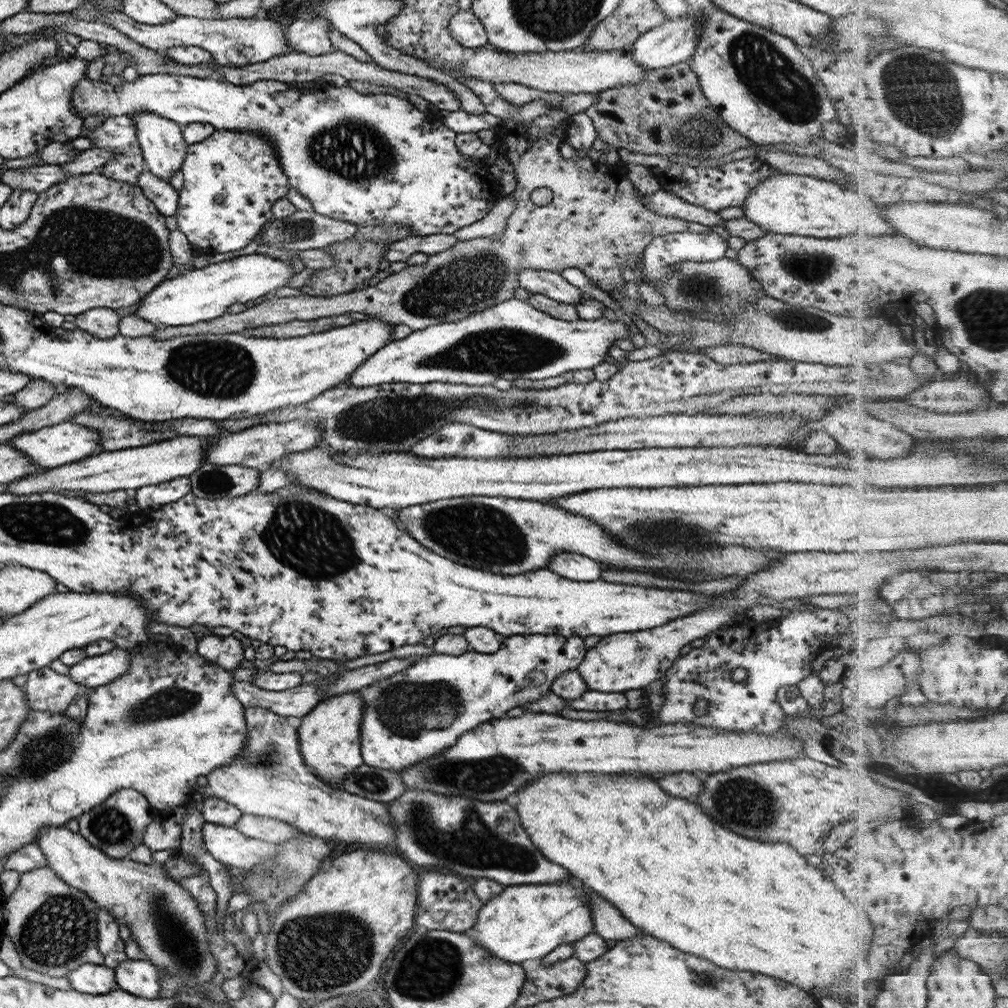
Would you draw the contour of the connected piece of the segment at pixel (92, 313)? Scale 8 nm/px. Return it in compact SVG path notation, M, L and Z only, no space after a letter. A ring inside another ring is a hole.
M91 308L76 314L73 323L91 336L100 339L113 338L119 335L119 316L113 308Z

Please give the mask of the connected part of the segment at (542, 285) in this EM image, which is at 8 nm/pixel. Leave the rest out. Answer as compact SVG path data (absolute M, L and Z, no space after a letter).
M518 270L518 283L529 293L537 293L551 300L575 305L580 300L577 287L567 283L560 273L544 270Z

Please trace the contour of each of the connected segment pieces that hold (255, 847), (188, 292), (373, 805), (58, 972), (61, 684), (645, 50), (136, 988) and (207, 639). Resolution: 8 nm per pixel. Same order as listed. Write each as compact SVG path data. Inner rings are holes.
M203 822L201 834L207 852L224 866L247 869L276 856L273 843L243 836L234 827Z
M252 253L208 264L201 269L192 268L171 279L164 279L151 292L138 300L139 307L131 315L157 325L185 326L219 318L227 306L234 302L249 302L283 288L294 275L292 261Z
M261 707L244 708L246 729L248 733L246 743L240 756L236 756L232 762L225 766L220 766L212 770L207 776L207 785L205 787L196 787L189 794L188 800L179 806L170 809L161 809L153 812L152 822L147 824L142 834L142 840L150 851L156 850L178 850L179 840L181 838L180 830L182 819L189 810L189 806L194 804L199 807L207 797L220 798L233 806L236 806L242 813L251 814L258 817L267 817L289 824L293 828L305 833L308 836L332 840L336 844L345 842L345 844L373 844L373 846L393 846L395 829L389 826L388 804L380 803L368 798L349 794L344 790L333 788L317 778L311 768L309 768L302 759L298 747L298 734L295 729L285 724L285 718L273 714L270 710Z
M49 867L19 875L17 888L2 910L5 936L10 938L23 967L49 976L65 977L80 964L103 965L96 947L98 906L82 890L65 884Z
M49 667L31 670L22 687L28 706L33 711L62 712L73 700L82 694L87 699L89 688L71 682L65 675L55 673Z
M684 16L683 18L670 18L647 32L639 35L635 42L627 49L635 61L635 65L643 69L656 70L674 66L689 58L694 51L696 38L698 37L700 22L696 16Z
M145 957L137 960L126 958L114 968L114 977L119 989L136 997L157 999L165 995L159 985L158 969Z
M205 634L198 639L195 653L202 656L207 662L231 672L244 659L243 649L237 635Z

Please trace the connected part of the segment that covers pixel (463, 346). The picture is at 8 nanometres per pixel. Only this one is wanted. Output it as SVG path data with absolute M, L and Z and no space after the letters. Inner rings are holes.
M520 299L494 304L491 308L470 314L457 322L444 322L427 326L423 330L411 331L401 340L391 341L383 349L364 360L346 378L348 387L373 386L381 383L408 382L409 384L425 384L427 382L463 383L469 386L489 385L502 377L503 380L519 379L538 381L553 378L560 374L597 366L609 349L614 347L615 340L625 339L627 327L623 322L609 321L602 318L561 320L536 309Z

